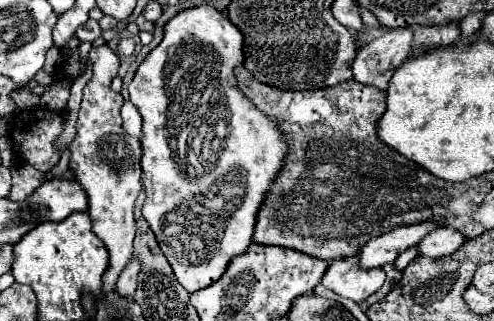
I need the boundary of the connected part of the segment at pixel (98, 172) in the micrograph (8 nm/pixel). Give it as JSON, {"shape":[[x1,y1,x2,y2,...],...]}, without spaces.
{"shape":[[99,45,89,51,93,75,83,87,83,101,75,123,77,135,71,141,71,163,75,179,83,185,89,197,89,215,93,221,93,233,107,245,111,261,103,277,103,291,109,293,123,267,133,255,135,219,133,205,141,191,141,143,129,137,121,125,121,93,111,89,111,81,119,71,119,57,109,45]]}

